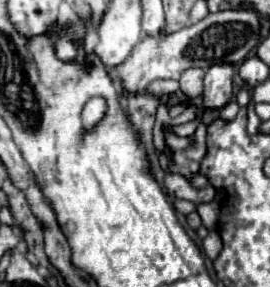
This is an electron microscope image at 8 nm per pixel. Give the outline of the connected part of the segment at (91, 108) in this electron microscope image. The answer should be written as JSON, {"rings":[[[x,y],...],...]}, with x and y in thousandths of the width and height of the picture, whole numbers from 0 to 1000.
{"rings":[[[344,338],[344,345],[315,366],[315,380],[307,380],[307,429],[315,429],[315,443],[330,449],[330,443],[344,443],[359,422],[374,422],[381,401],[389,401],[389,387],[396,387],[389,345]]]}

